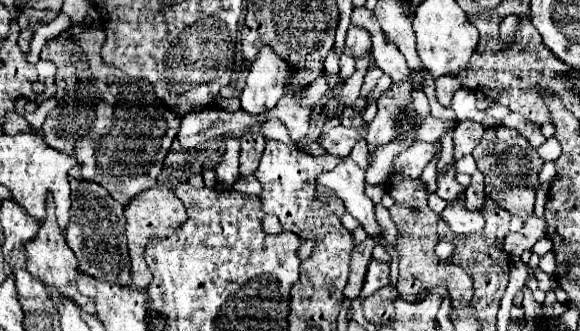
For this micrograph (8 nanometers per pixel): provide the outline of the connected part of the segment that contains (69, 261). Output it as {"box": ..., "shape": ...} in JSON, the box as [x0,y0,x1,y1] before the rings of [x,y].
{"box":[26,200,96,314],"shape":[[[48,200],[48,220],[40,226],[40,232],[38,236],[26,244],[26,254],[28,254],[28,264],[26,264],[26,270],[36,276],[38,280],[42,280],[44,286],[48,288],[54,288],[58,294],[62,294],[64,298],[70,298],[72,302],[80,304],[84,312],[88,314],[96,314],[94,310],[94,304],[90,300],[84,300],[84,296],[78,292],[76,288],[76,280],[78,280],[78,260],[74,256],[74,252],[68,248],[66,240],[64,240],[64,234],[60,232],[58,224],[56,224],[56,216],[54,216],[54,202]]]}

